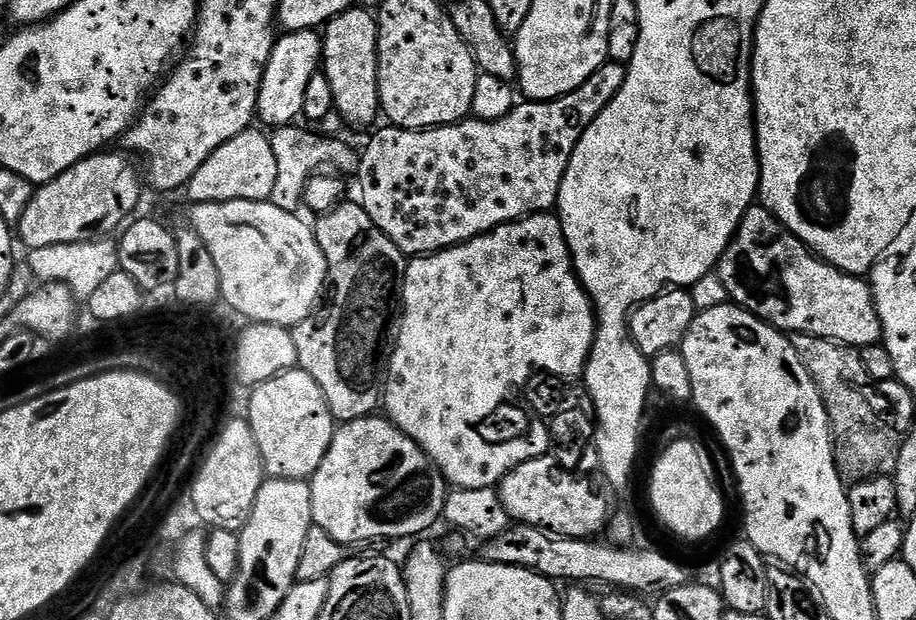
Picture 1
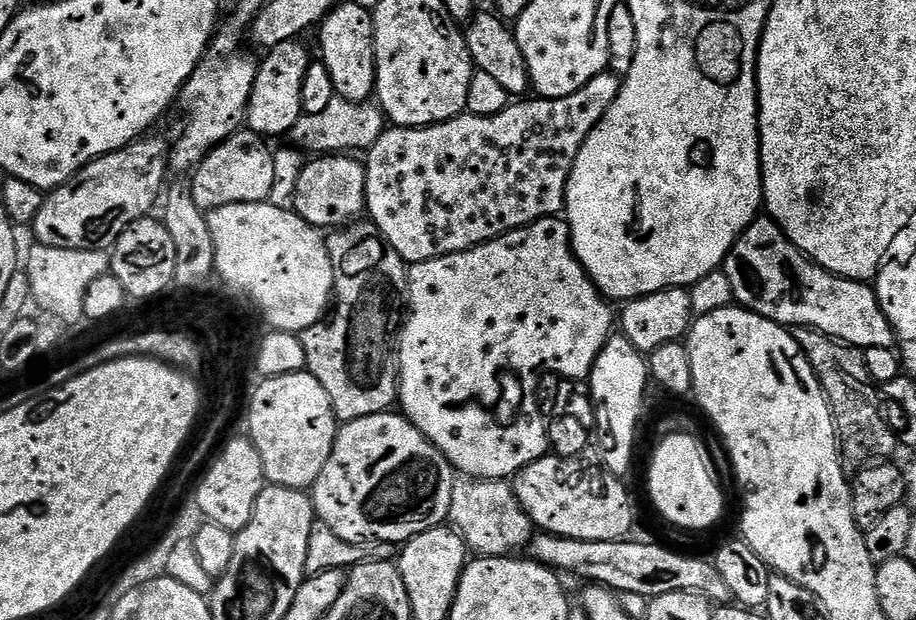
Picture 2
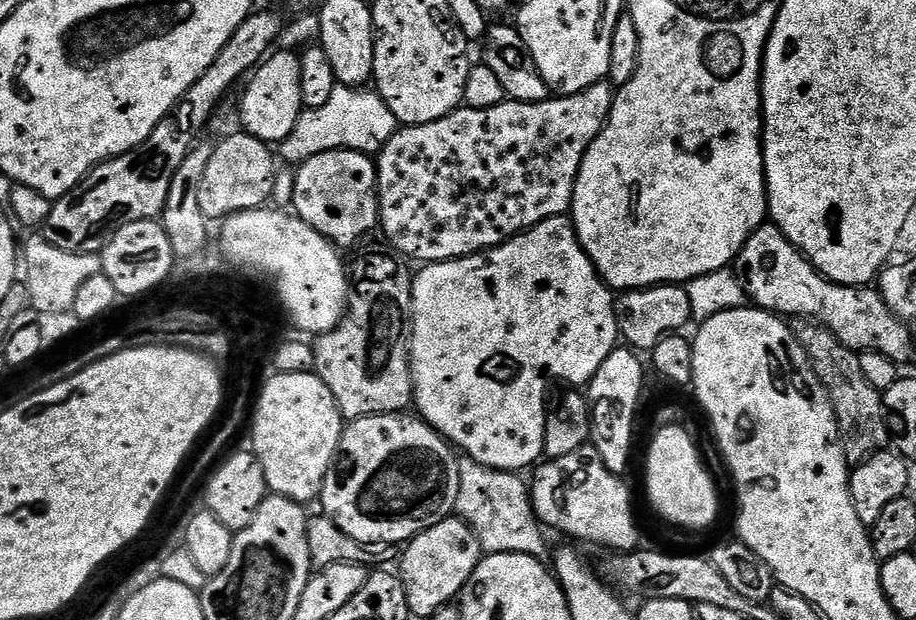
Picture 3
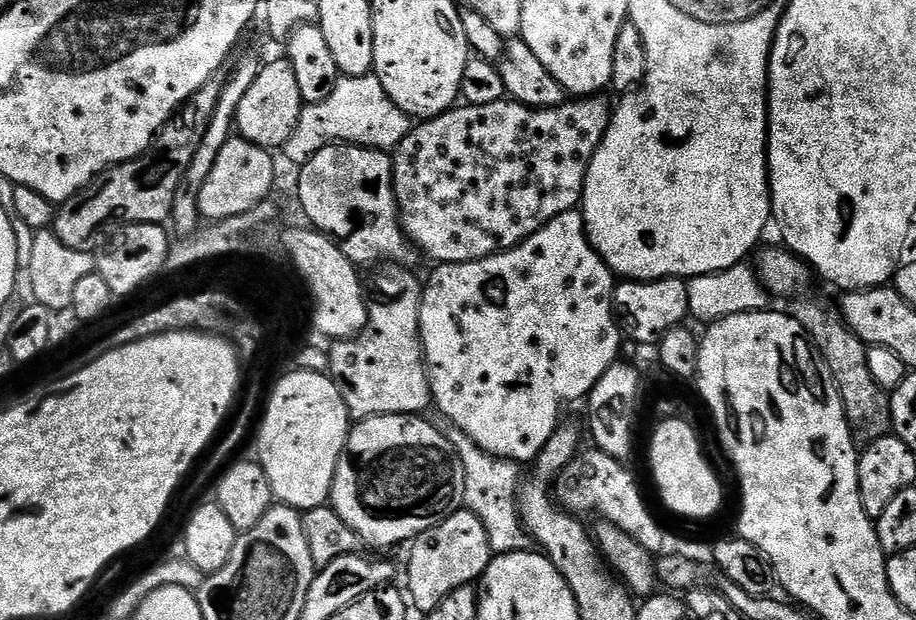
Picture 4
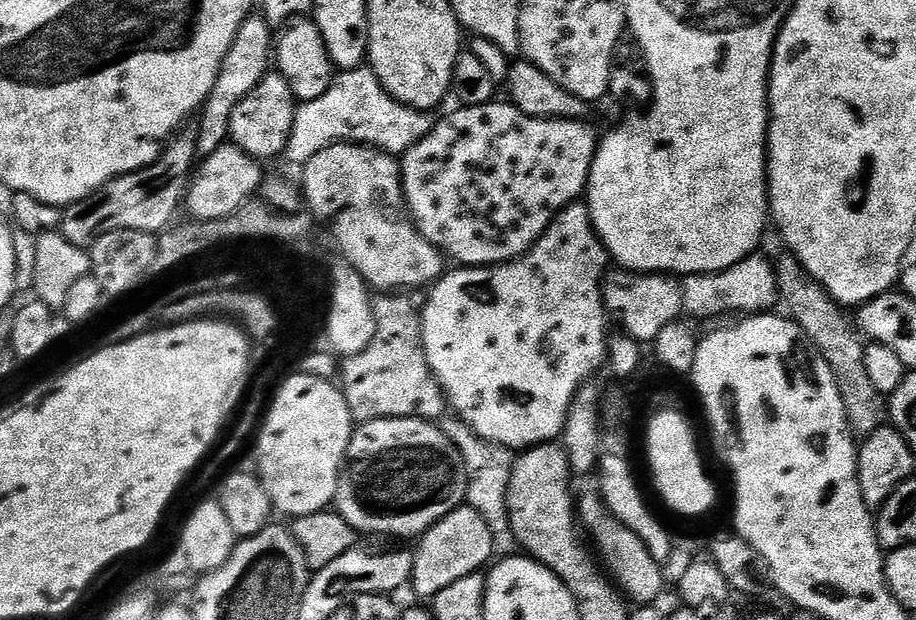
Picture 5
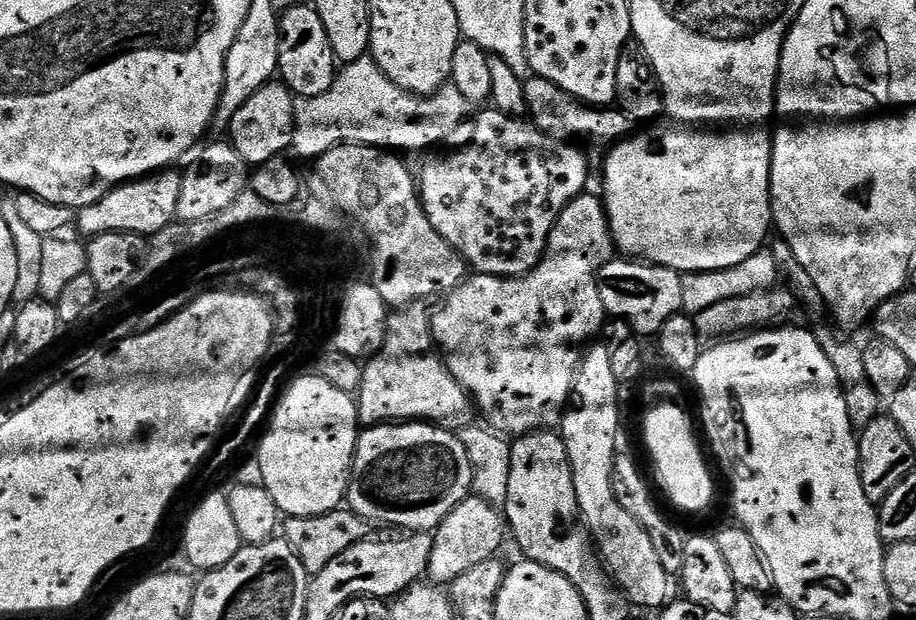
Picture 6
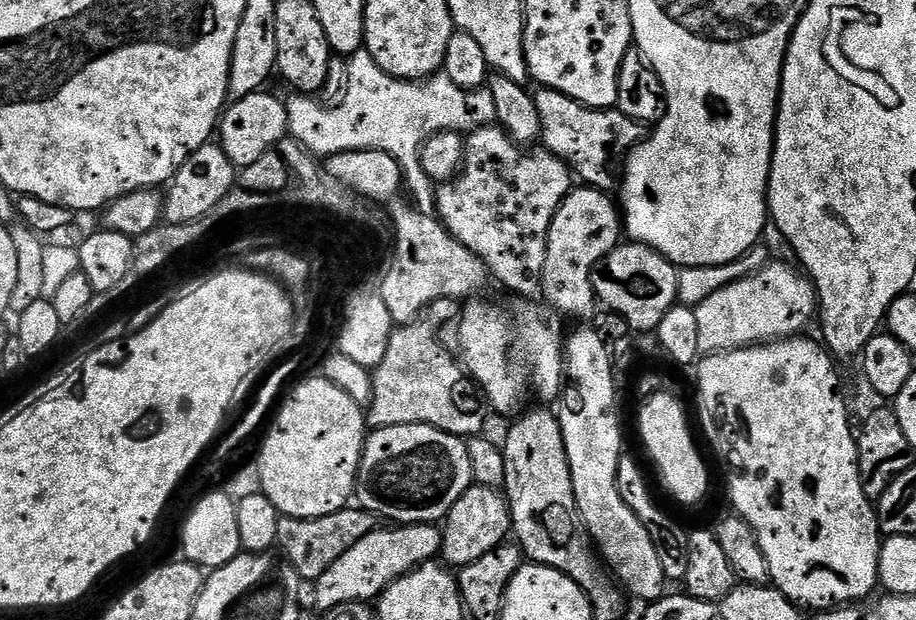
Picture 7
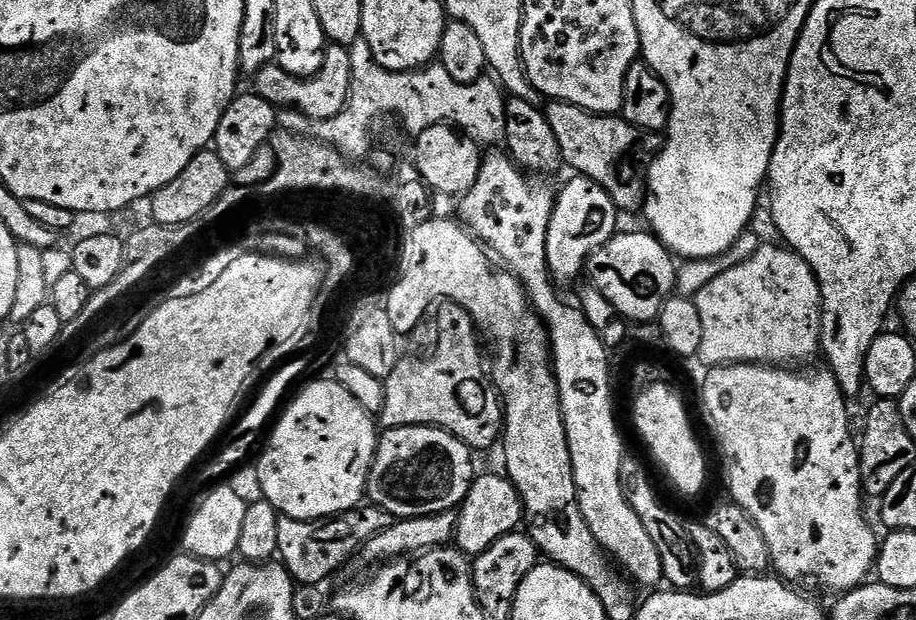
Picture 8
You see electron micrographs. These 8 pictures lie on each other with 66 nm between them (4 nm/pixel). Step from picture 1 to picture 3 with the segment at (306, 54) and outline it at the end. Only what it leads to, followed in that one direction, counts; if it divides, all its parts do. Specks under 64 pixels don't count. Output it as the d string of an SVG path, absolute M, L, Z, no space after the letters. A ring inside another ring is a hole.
M273 51L251 76L252 81L245 86L244 97L240 100L239 127L264 144L279 146L286 134L294 130L294 122L298 122L300 113L305 109L302 102L300 57L295 51Z

